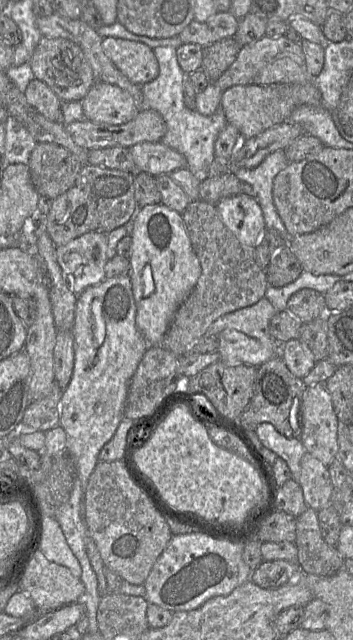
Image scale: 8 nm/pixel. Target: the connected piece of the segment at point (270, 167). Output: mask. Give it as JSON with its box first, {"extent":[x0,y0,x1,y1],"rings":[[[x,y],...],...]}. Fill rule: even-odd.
{"extent":[235,149,291,243],"rings":[[[278,149],[269,154],[256,168],[237,168],[235,171],[236,177],[240,181],[248,182],[257,193],[256,200],[262,209],[266,229],[277,230],[285,239],[285,243],[289,243],[291,236],[276,209],[273,186],[275,177],[288,163],[285,150]]]}

